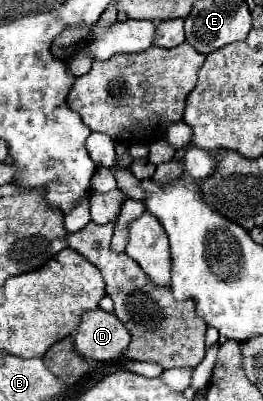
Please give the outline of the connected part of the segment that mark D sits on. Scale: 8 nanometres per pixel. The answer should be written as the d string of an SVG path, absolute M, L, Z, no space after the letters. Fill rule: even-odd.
M100 308L82 316L74 332L76 350L92 360L118 360L120 352L130 344L130 332L122 322Z

